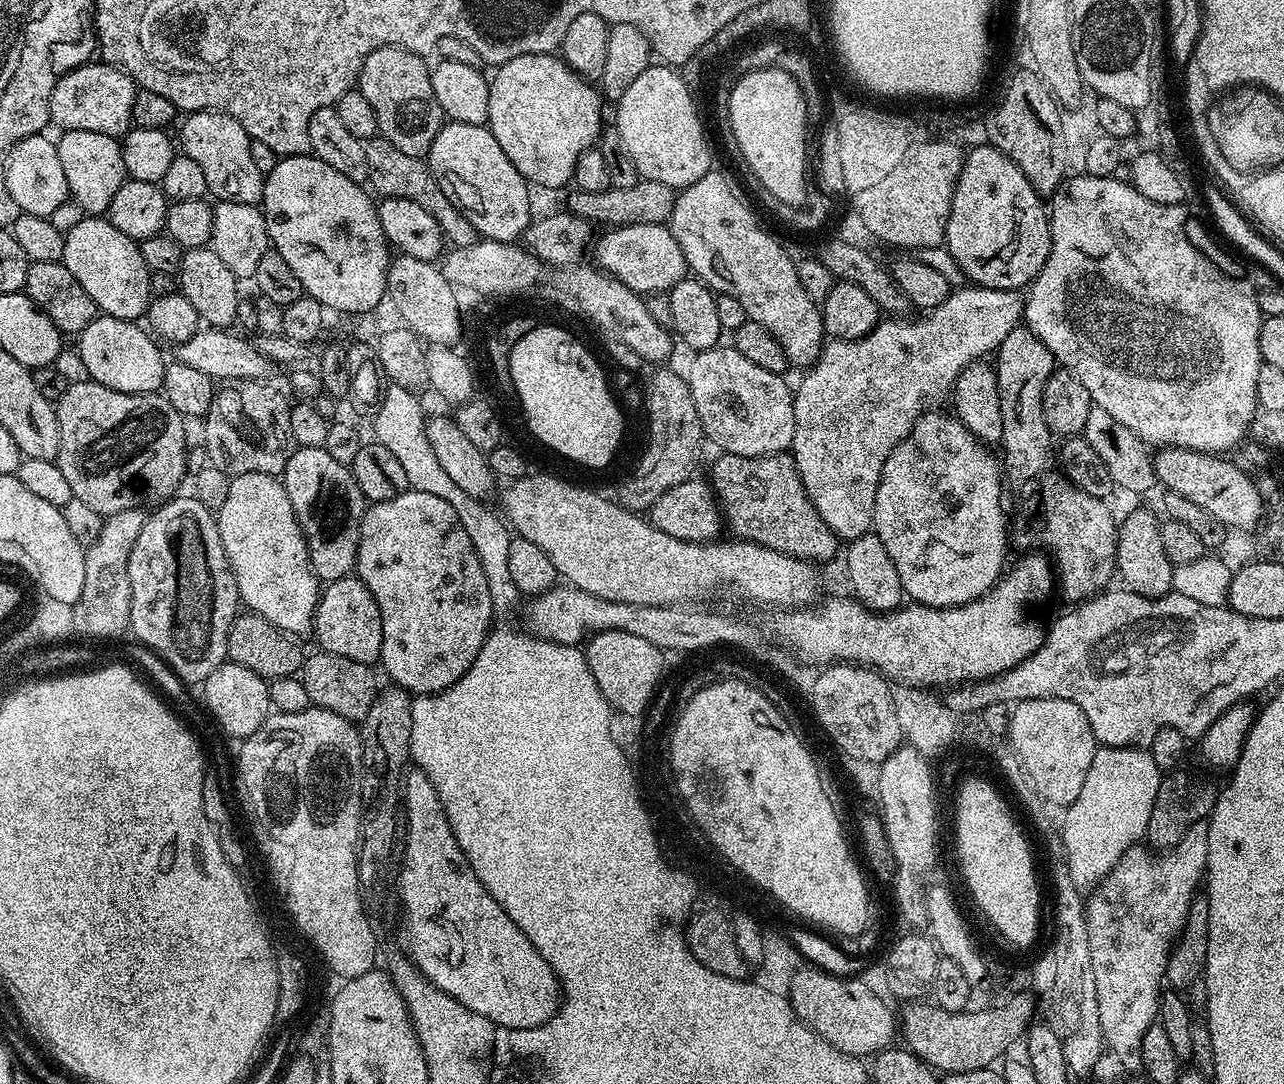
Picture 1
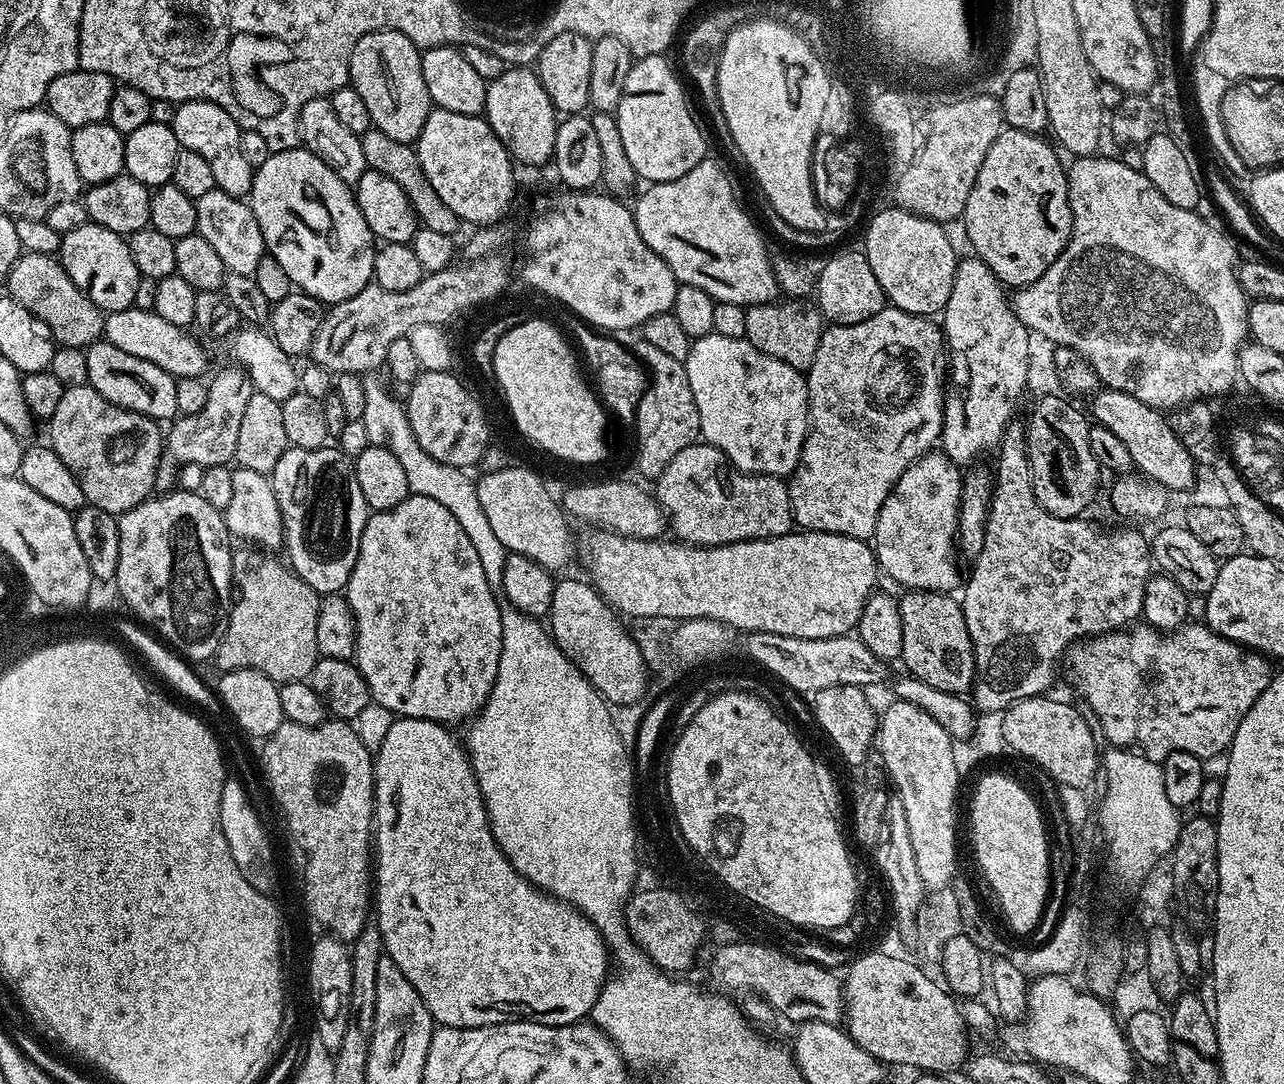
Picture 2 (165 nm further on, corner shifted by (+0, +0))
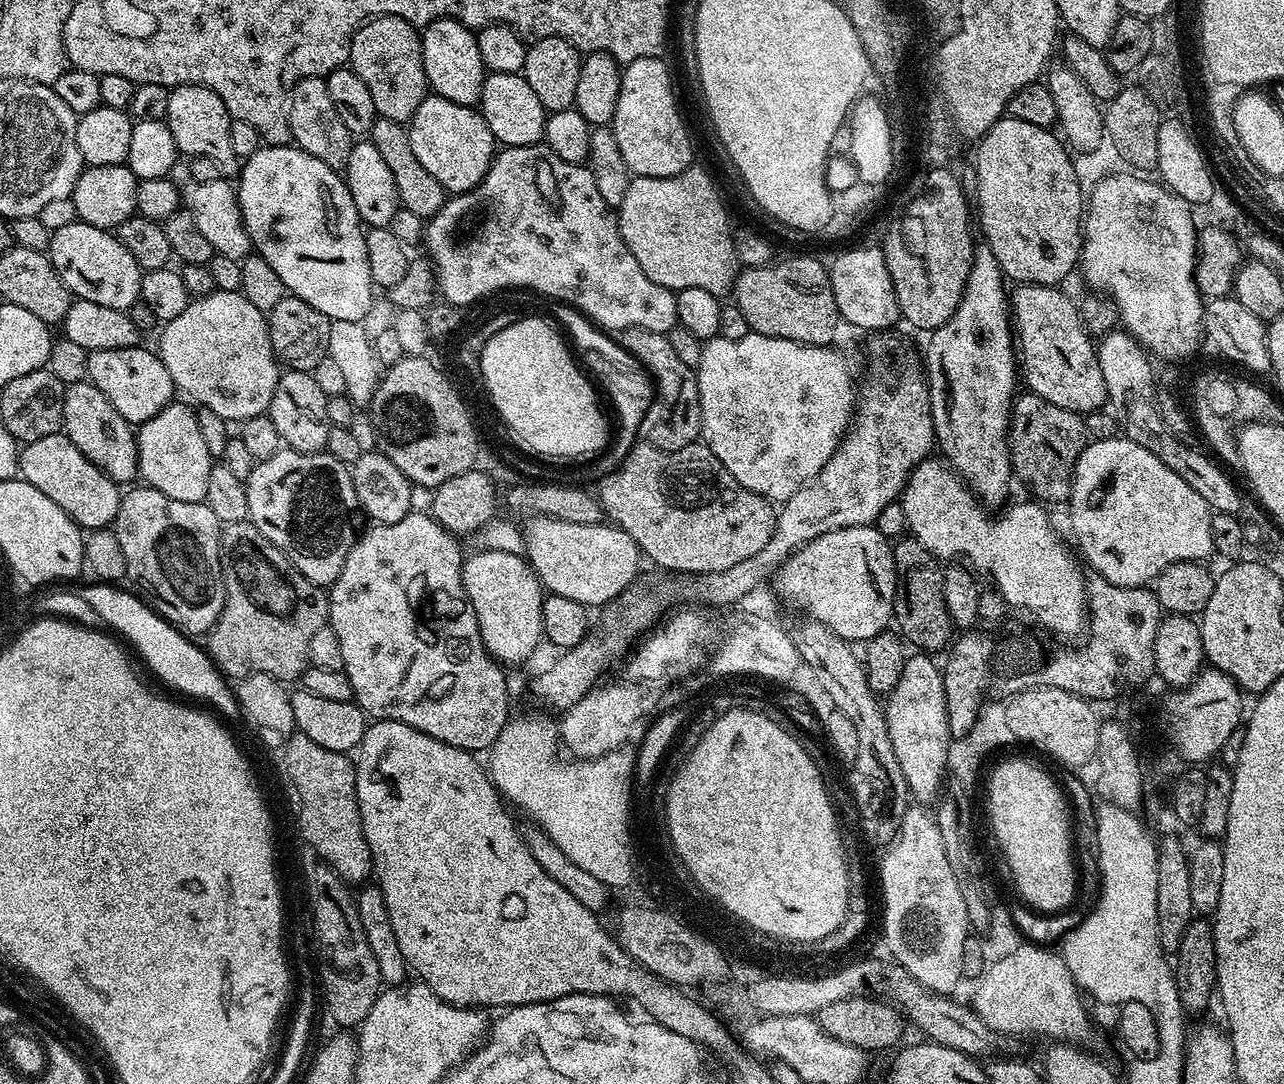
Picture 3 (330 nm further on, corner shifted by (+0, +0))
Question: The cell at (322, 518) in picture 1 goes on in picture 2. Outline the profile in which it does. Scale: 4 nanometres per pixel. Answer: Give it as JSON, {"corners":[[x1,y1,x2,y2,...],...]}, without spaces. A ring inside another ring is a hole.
{"corners":[[289,446,282,454,282,458,278,458,278,466,274,466,270,479,282,514,283,547,288,548,286,560,292,571,302,578,302,582,306,582,306,586,319,592,321,597,343,593,354,570,362,530,370,515,366,498,362,498,362,490,358,487,353,461,336,446,325,446,314,450]]}

